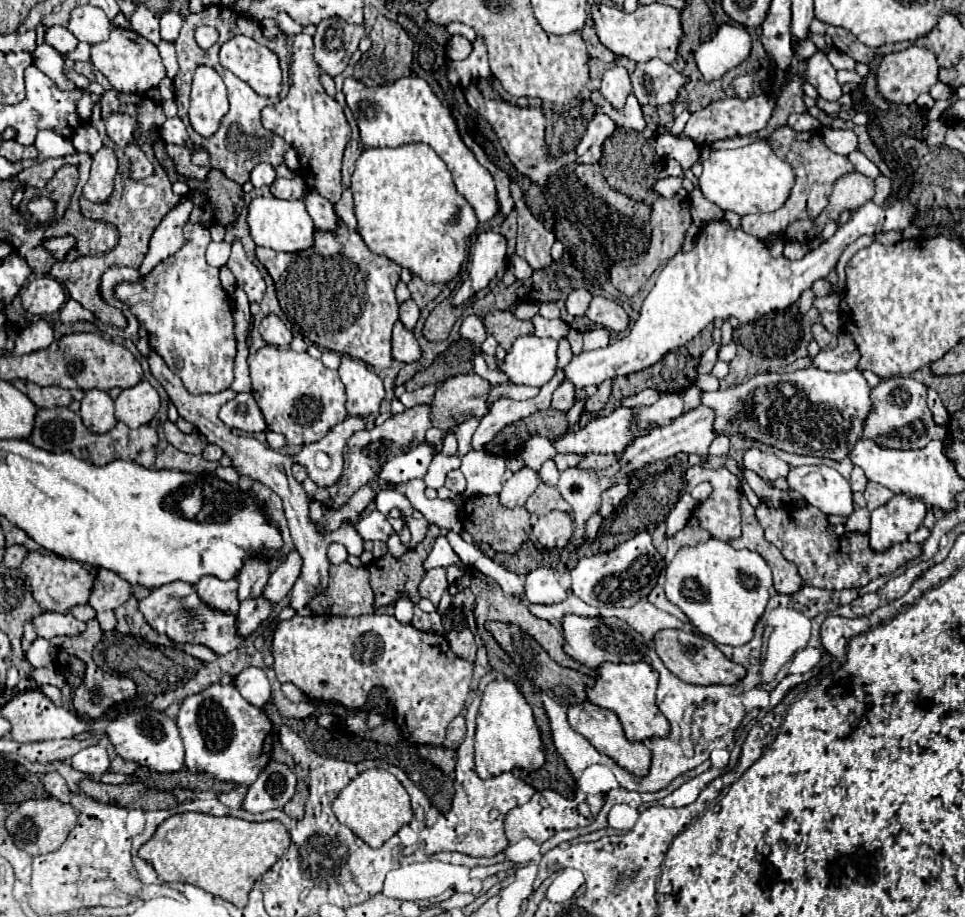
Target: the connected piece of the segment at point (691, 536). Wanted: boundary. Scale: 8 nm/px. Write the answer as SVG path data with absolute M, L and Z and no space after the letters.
M692 515L692 517L688 519L688 523L686 523L684 529L680 529L676 535L668 537L668 549L666 549L666 555L664 555L666 563L672 561L672 557L678 553L678 549L682 549L682 547L686 547L686 545L702 543L702 541L706 541L708 537L710 537L710 533L698 523L698 517Z

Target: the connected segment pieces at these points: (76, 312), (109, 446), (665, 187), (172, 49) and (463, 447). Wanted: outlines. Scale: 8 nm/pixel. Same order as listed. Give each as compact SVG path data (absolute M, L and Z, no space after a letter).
M66 303L62 309L60 309L60 321L64 323L64 325L70 325L70 323L76 323L76 321L90 321L90 323L94 323L96 321L96 317L88 311L88 309L84 309L80 303Z
M52 407L52 409L40 409L36 413L34 429L32 429L28 441L50 453L72 453L76 459L90 459L90 463L112 463L114 459L130 459L130 461L150 469L156 463L158 433L156 433L156 429L152 429L148 425L130 429L126 423L118 421L114 429L110 429L104 435L98 435L98 433L90 433L84 427L78 413L70 411L68 407Z
M668 177L666 181L656 181L654 185L654 191L662 197L674 197L682 187L682 179L676 179L676 177Z
M166 39L160 41L158 45L160 49L160 55L162 55L162 61L164 61L164 67L166 67L166 75L170 79L174 79L176 71L178 71L178 61L176 61L176 43L166 43Z
M470 417L466 423L462 423L458 429L456 429L456 435L458 435L458 455L466 455L472 447L470 447L470 439L472 439L472 433L476 431L480 419L478 417Z

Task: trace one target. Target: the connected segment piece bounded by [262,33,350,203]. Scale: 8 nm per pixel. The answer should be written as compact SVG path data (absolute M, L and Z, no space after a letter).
M306 33L286 35L288 59L290 59L290 91L286 99L270 105L262 111L262 125L290 143L300 157L300 175L308 189L320 193L330 203L338 203L342 195L340 165L346 143L350 141L350 125L342 107L326 95L320 83L320 67L314 61L314 43Z

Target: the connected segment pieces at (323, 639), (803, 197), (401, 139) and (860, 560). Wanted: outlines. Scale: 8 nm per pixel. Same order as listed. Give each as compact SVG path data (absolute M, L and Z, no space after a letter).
M294 615L288 621L280 621L274 629L272 639L274 671L280 683L294 683L310 699L336 701L348 709L360 709L372 687L382 685L388 699L396 707L396 723L400 731L414 743L442 745L448 723L464 709L470 693L472 663L460 659L448 645L444 635L430 633L414 627L412 623L400 623L394 615L360 615L360 617L338 617L338 615Z
M782 125L774 133L770 133L768 139L770 139L770 147L776 151L776 155L794 167L796 183L794 183L794 189L792 189L788 201L778 211L742 217L742 221L740 221L742 229L762 241L766 241L770 235L782 235L786 231L788 223L792 223L796 219L816 219L828 203L834 181L838 177L842 177L844 173L854 171L854 165L848 161L848 157L836 155L834 151L830 151L826 147L826 143L822 143L822 135L818 135L818 131L798 133L792 127Z
M420 77L398 79L382 87L366 87L356 79L344 79L344 95L352 115L358 121L360 137L366 147L398 147L404 143L426 143L448 165L458 193L474 207L484 223L498 213L498 201L492 175L476 161L474 153L462 143L454 117Z
M764 501L756 507L756 517L764 529L766 539L780 549L780 553L792 561L806 585L820 589L854 589L864 587L872 579L894 573L900 565L912 561L920 555L918 543L896 543L886 551L874 551L870 547L870 537L866 533L848 531L844 535L836 535L834 525L828 521L820 509L806 505L798 507L792 503L784 503L780 507L770 507Z

